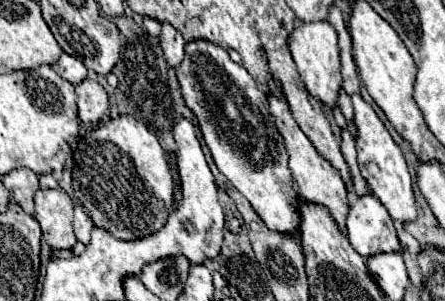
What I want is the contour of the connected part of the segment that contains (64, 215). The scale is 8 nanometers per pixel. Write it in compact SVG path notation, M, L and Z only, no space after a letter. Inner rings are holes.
M40 189L34 203L44 241L52 249L72 249L78 243L72 233L72 199L60 189Z

